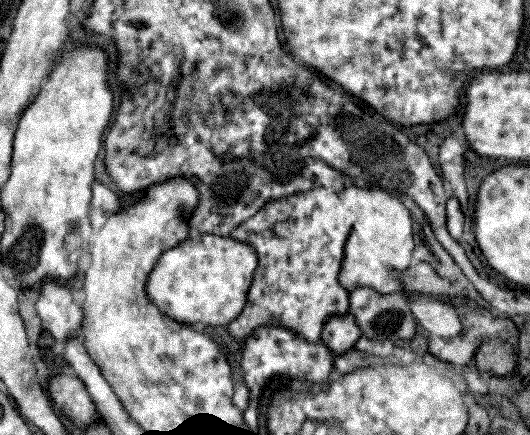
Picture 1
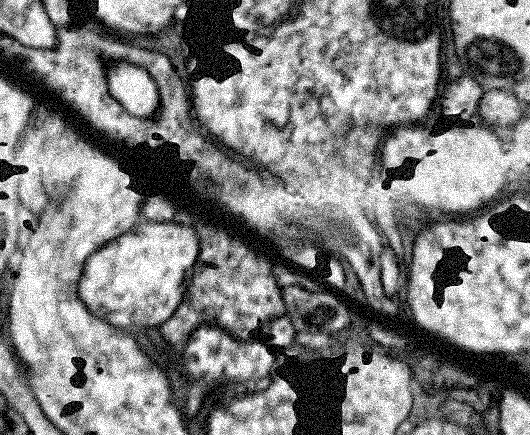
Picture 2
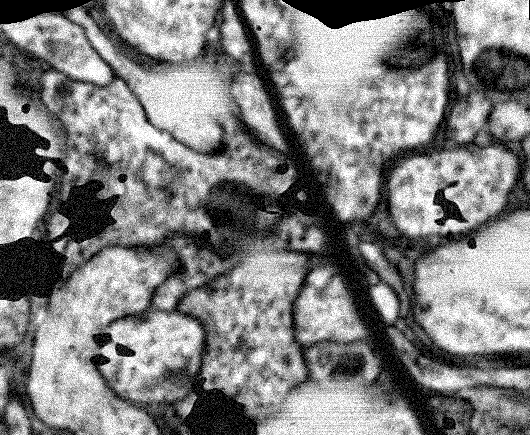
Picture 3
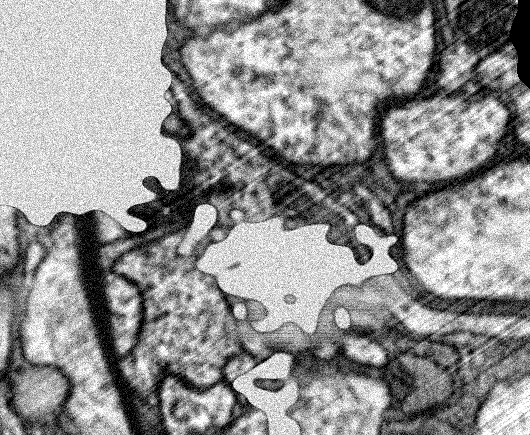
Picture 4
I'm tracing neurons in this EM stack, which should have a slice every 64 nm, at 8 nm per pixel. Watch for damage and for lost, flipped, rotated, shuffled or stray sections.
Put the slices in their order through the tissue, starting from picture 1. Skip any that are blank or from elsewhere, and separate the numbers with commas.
1, 2, 3, 4

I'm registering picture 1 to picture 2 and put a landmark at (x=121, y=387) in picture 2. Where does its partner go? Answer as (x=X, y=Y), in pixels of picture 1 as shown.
(x=190, y=380)

